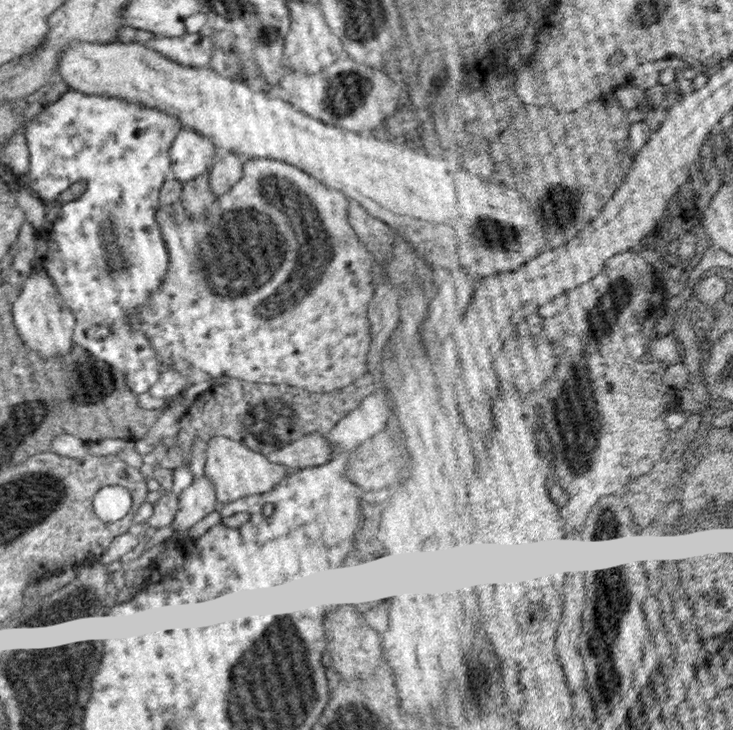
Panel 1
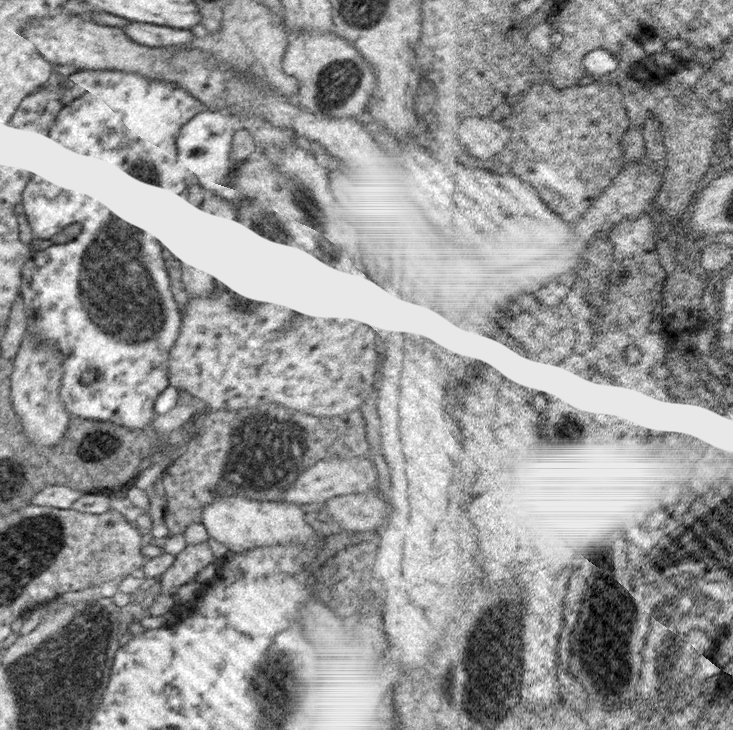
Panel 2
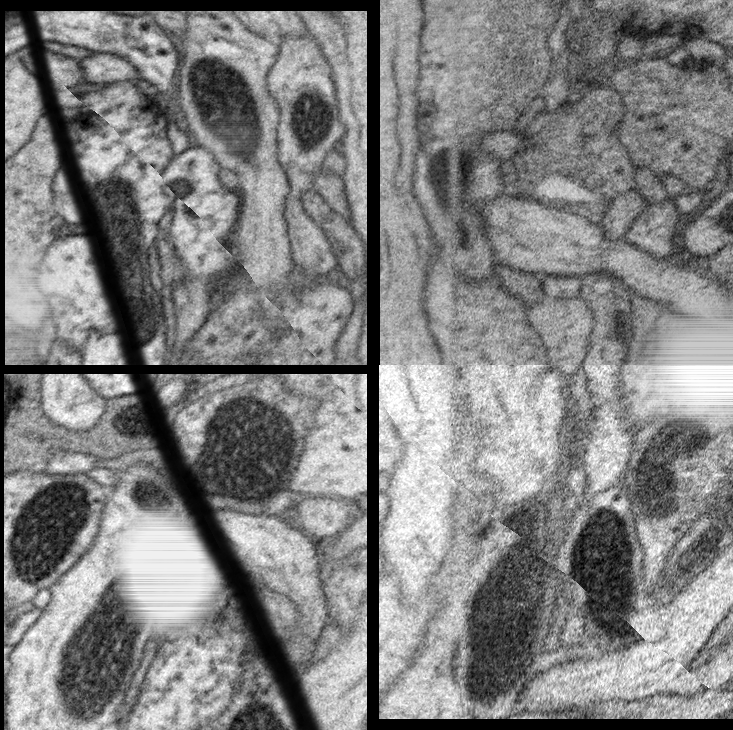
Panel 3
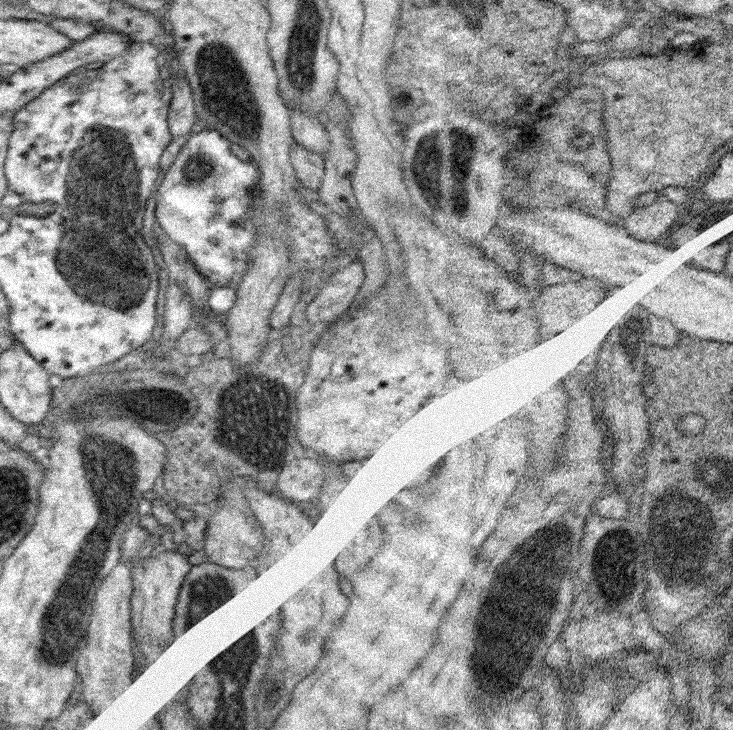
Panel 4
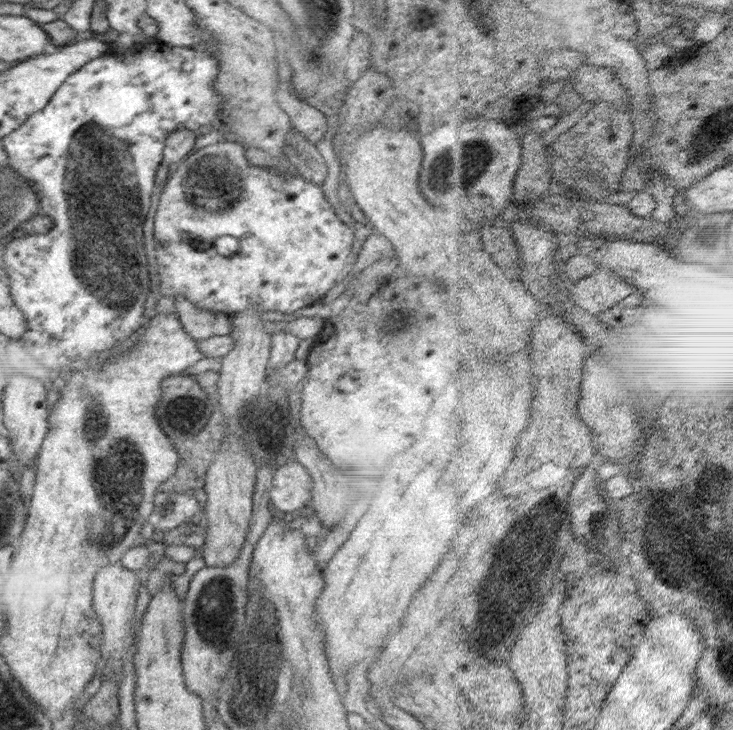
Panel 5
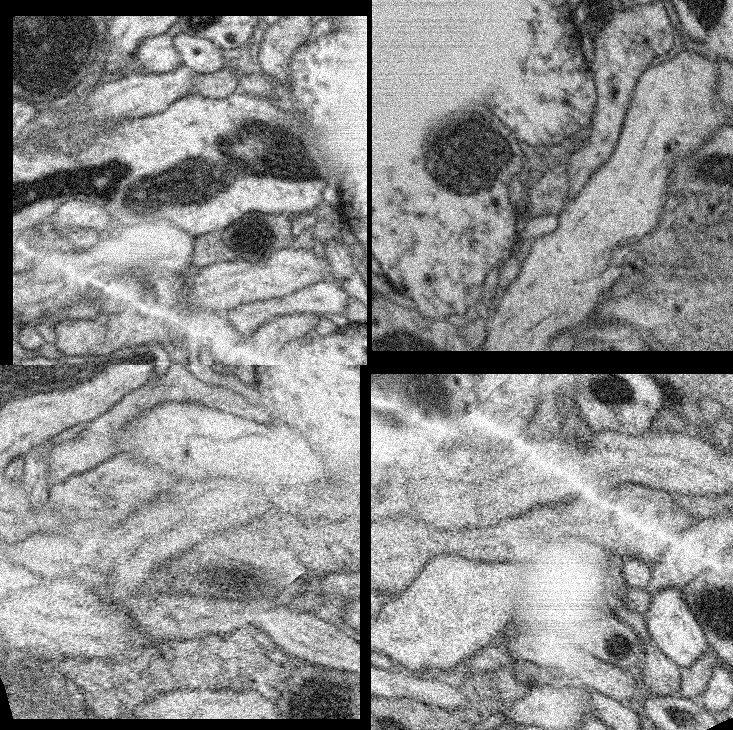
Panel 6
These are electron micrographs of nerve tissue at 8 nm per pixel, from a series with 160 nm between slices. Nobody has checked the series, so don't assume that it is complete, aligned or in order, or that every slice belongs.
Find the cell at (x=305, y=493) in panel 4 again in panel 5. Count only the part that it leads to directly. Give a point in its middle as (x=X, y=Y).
(x=292, y=489)

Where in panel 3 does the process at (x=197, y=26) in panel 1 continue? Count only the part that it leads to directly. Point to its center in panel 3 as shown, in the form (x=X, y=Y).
(x=139, y=39)

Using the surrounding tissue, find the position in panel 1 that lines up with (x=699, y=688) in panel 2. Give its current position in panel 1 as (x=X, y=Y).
(x=702, y=659)

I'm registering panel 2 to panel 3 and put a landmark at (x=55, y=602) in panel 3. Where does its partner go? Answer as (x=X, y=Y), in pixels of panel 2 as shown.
(x=27, y=618)

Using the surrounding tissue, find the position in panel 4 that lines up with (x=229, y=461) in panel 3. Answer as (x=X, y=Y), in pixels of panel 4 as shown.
(x=239, y=425)

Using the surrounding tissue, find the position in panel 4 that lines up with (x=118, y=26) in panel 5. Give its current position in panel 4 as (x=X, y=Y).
(x=113, y=20)

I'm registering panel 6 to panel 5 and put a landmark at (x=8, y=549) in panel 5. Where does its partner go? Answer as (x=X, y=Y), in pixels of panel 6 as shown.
(x=62, y=115)

